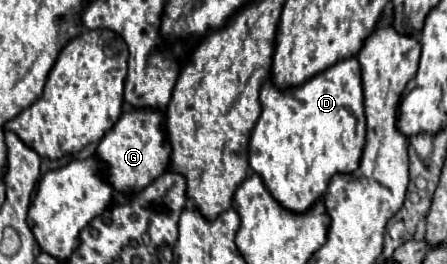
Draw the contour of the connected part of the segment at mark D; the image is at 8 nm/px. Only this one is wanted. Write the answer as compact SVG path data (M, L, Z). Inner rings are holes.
M356 57L344 59L334 67L318 73L300 87L288 87L280 91L270 81L260 91L262 113L256 121L250 137L250 169L260 175L270 195L292 213L306 213L316 205L328 189L328 183L338 173L352 173L360 165L362 149L366 143L366 117L364 117L364 93L360 79L360 63Z

